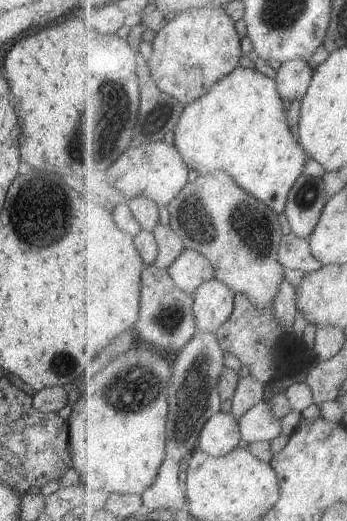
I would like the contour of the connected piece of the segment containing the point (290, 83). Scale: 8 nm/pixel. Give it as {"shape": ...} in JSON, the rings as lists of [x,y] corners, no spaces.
{"shape":[[[304,58],[290,60],[277,72],[280,94],[289,104],[294,103],[294,100],[304,101],[312,87],[315,71],[308,63]]]}

